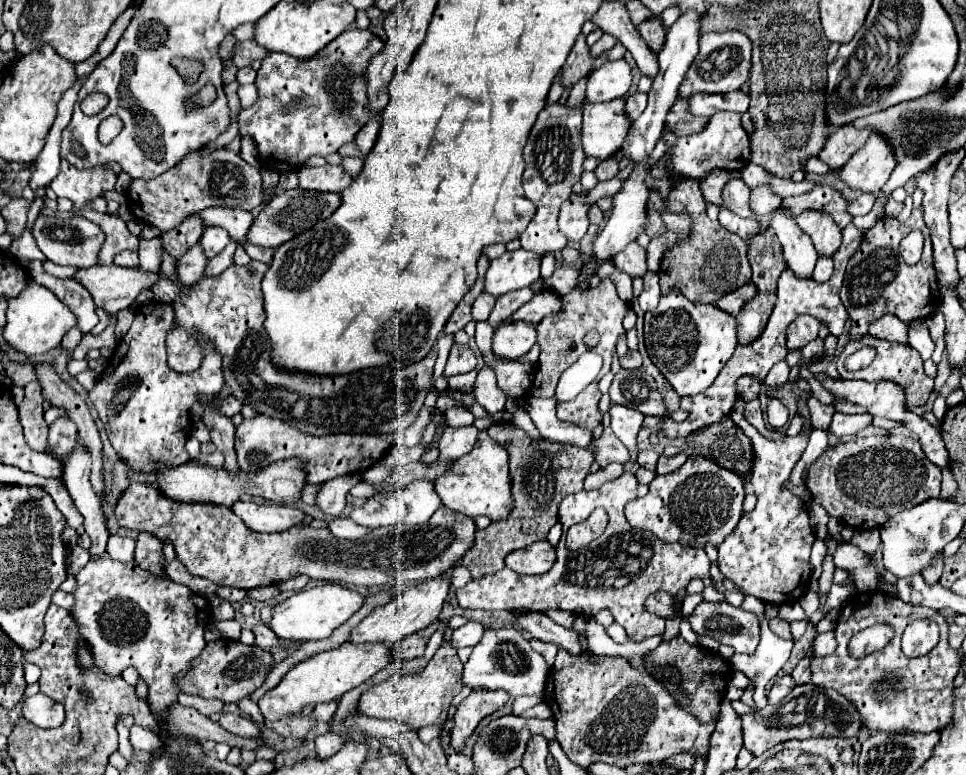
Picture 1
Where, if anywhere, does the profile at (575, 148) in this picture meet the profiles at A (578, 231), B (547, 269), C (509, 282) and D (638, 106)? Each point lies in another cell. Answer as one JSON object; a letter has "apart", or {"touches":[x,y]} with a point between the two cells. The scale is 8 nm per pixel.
{"A":{"touches":[558,217]},"B":{"touches":[549,252]},"C":{"touches":[531,251]},"D":"apart"}

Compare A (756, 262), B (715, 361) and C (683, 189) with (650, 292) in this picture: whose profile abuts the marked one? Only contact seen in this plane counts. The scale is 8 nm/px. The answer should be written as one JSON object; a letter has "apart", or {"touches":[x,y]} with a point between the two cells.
{"A":"apart","B":{"touches":[655,306]},"C":{"touches":[659,283]}}

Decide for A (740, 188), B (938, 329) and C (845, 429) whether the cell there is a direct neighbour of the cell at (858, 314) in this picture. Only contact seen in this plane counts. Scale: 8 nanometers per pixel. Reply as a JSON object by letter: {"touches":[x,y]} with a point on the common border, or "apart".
{"A":"apart","B":{"touches":[931,314]},"C":"apart"}

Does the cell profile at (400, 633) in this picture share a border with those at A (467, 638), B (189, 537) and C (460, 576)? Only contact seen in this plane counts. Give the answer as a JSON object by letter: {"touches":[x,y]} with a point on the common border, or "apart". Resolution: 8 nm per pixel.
{"A":"apart","B":{"touches":[430,578]},"C":{"touches":[450,577]}}

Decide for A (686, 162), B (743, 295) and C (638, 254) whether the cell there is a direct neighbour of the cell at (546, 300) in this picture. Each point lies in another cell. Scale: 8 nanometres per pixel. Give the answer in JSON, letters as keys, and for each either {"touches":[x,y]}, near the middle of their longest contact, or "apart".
{"A":"apart","B":"apart","C":"apart"}

